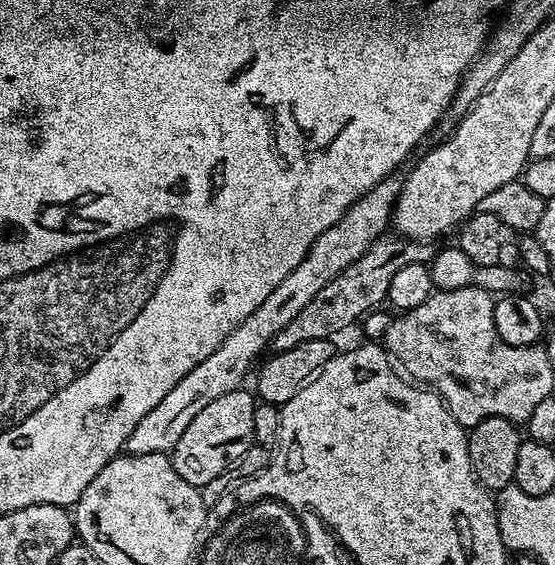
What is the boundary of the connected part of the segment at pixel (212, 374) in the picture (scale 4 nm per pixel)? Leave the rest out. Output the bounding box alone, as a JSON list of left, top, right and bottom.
[125,178,402,455]

